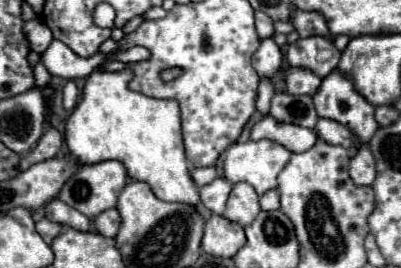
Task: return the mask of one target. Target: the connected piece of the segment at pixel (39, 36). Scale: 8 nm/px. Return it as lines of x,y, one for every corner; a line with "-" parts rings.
34,18
34,20
26,22
22,32
24,32
30,48
34,52
38,52
38,54
42,54
48,48
48,44
52,42
52,32
50,32
50,28
40,18

